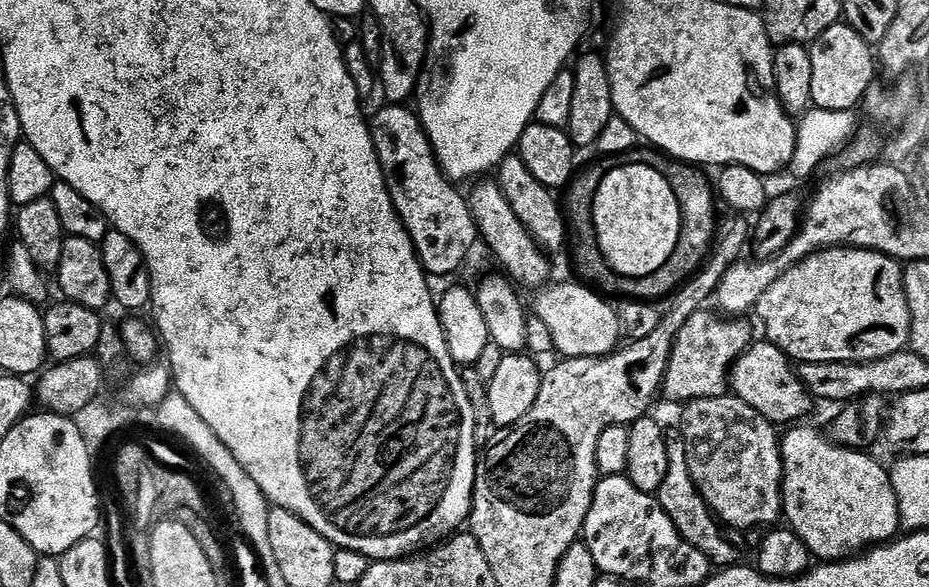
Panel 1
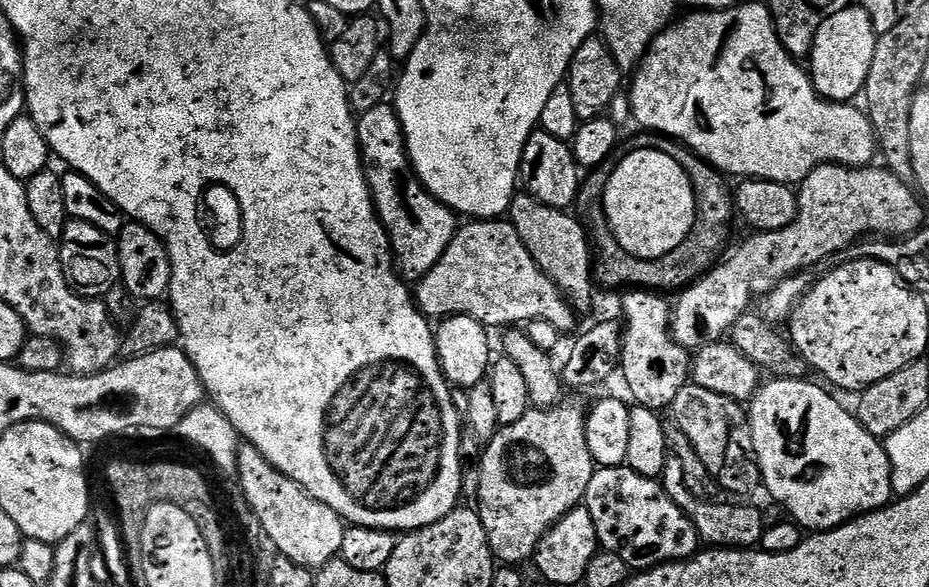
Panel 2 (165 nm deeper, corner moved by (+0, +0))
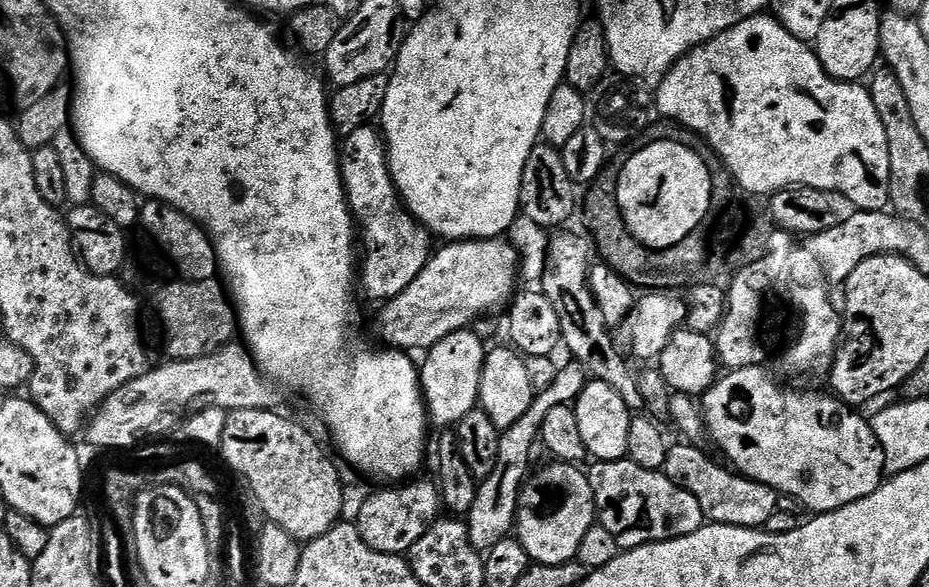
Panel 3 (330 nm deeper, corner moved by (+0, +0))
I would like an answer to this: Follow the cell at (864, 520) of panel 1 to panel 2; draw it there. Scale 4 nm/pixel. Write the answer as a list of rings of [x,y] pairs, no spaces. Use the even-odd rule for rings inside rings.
[[[808,378],[769,381],[769,384],[761,383],[746,404],[746,436],[756,465],[760,467],[763,491],[768,491],[801,529],[812,534],[828,532],[891,504],[894,499],[892,467],[883,443],[871,436],[855,415],[831,396],[833,393],[827,387],[819,388]]]

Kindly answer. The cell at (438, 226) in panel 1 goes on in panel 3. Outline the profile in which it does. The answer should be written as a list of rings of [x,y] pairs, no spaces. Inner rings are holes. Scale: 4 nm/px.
[[[365,126],[343,137],[340,175],[350,212],[358,225],[358,232],[360,226],[360,232],[364,235],[364,256],[362,252],[362,267],[358,272],[359,287],[361,284],[372,300],[393,300],[402,294],[402,290],[406,290],[406,286],[410,286],[410,282],[414,282],[414,278],[418,278],[418,274],[422,274],[430,247],[424,241],[425,233],[409,219],[402,207],[396,185],[392,183],[392,174],[388,171],[386,141],[377,129],[375,132],[372,126]]]

